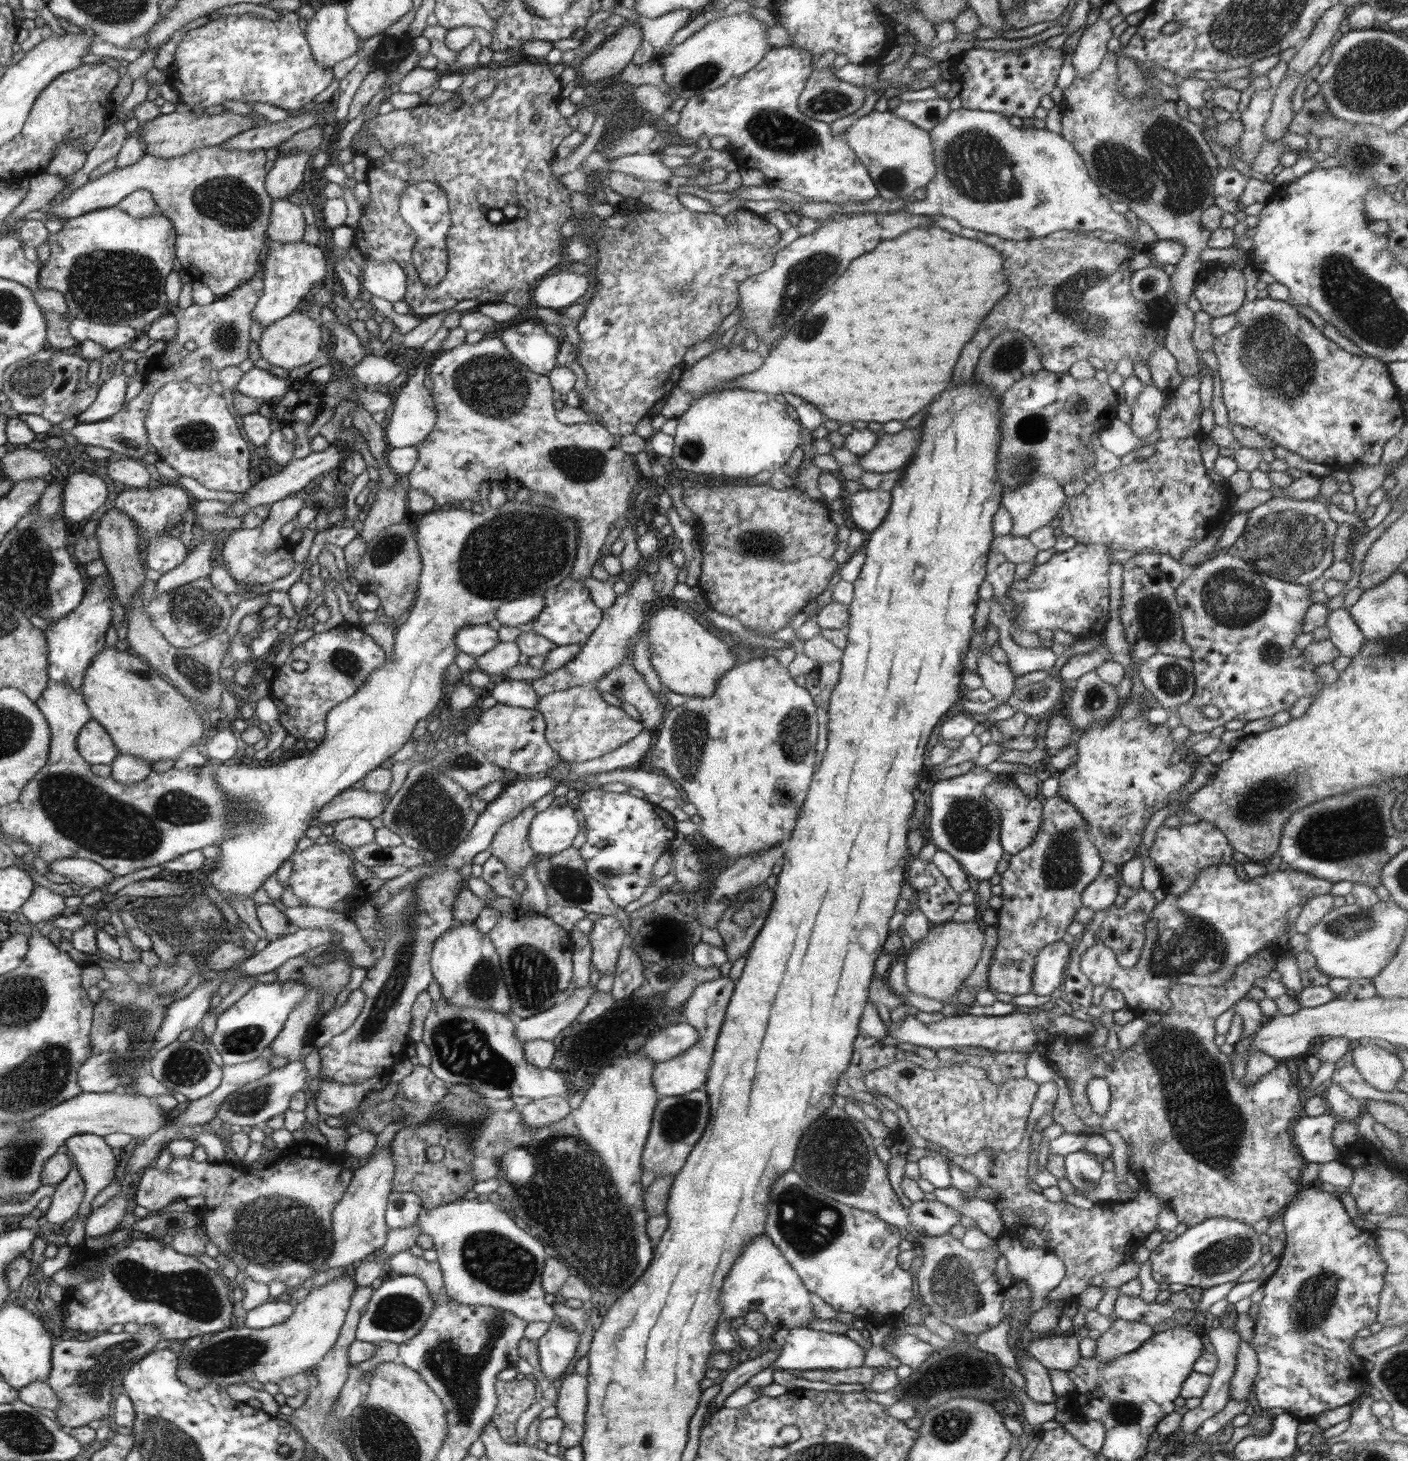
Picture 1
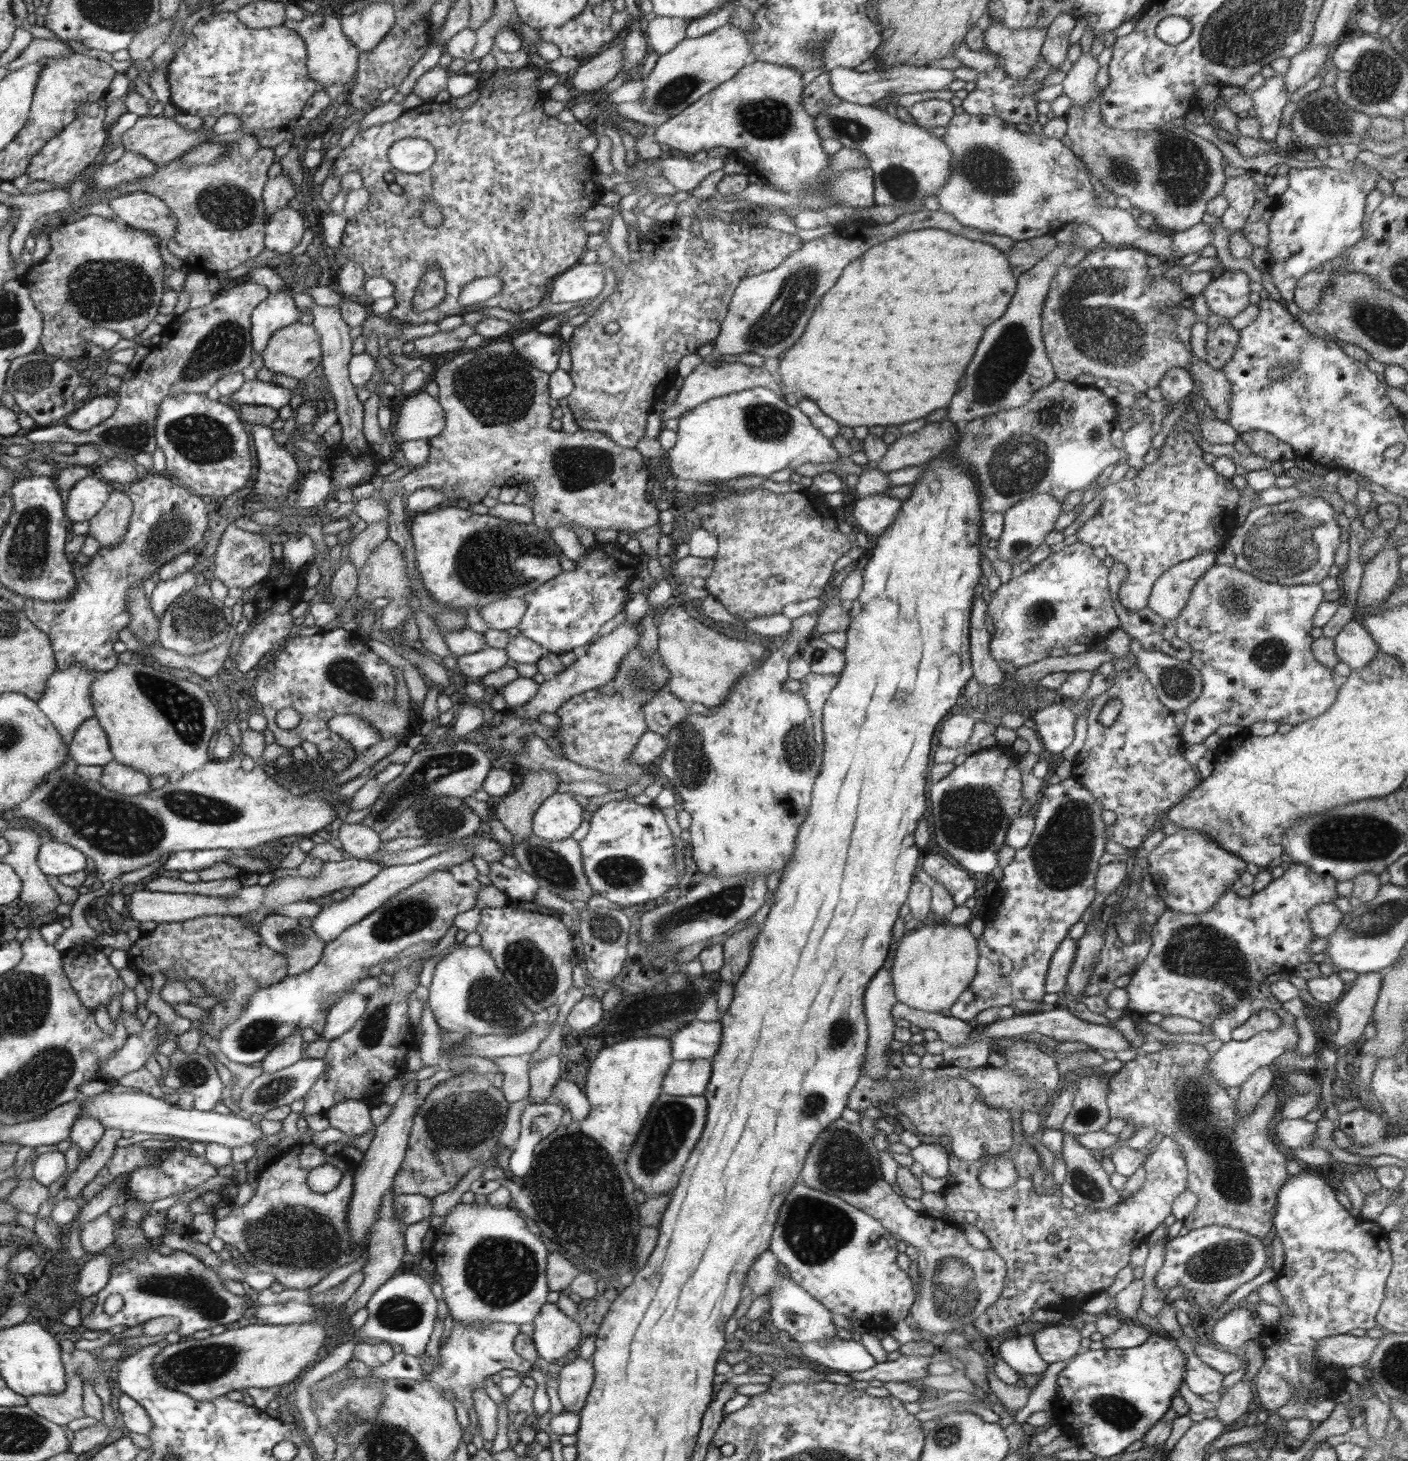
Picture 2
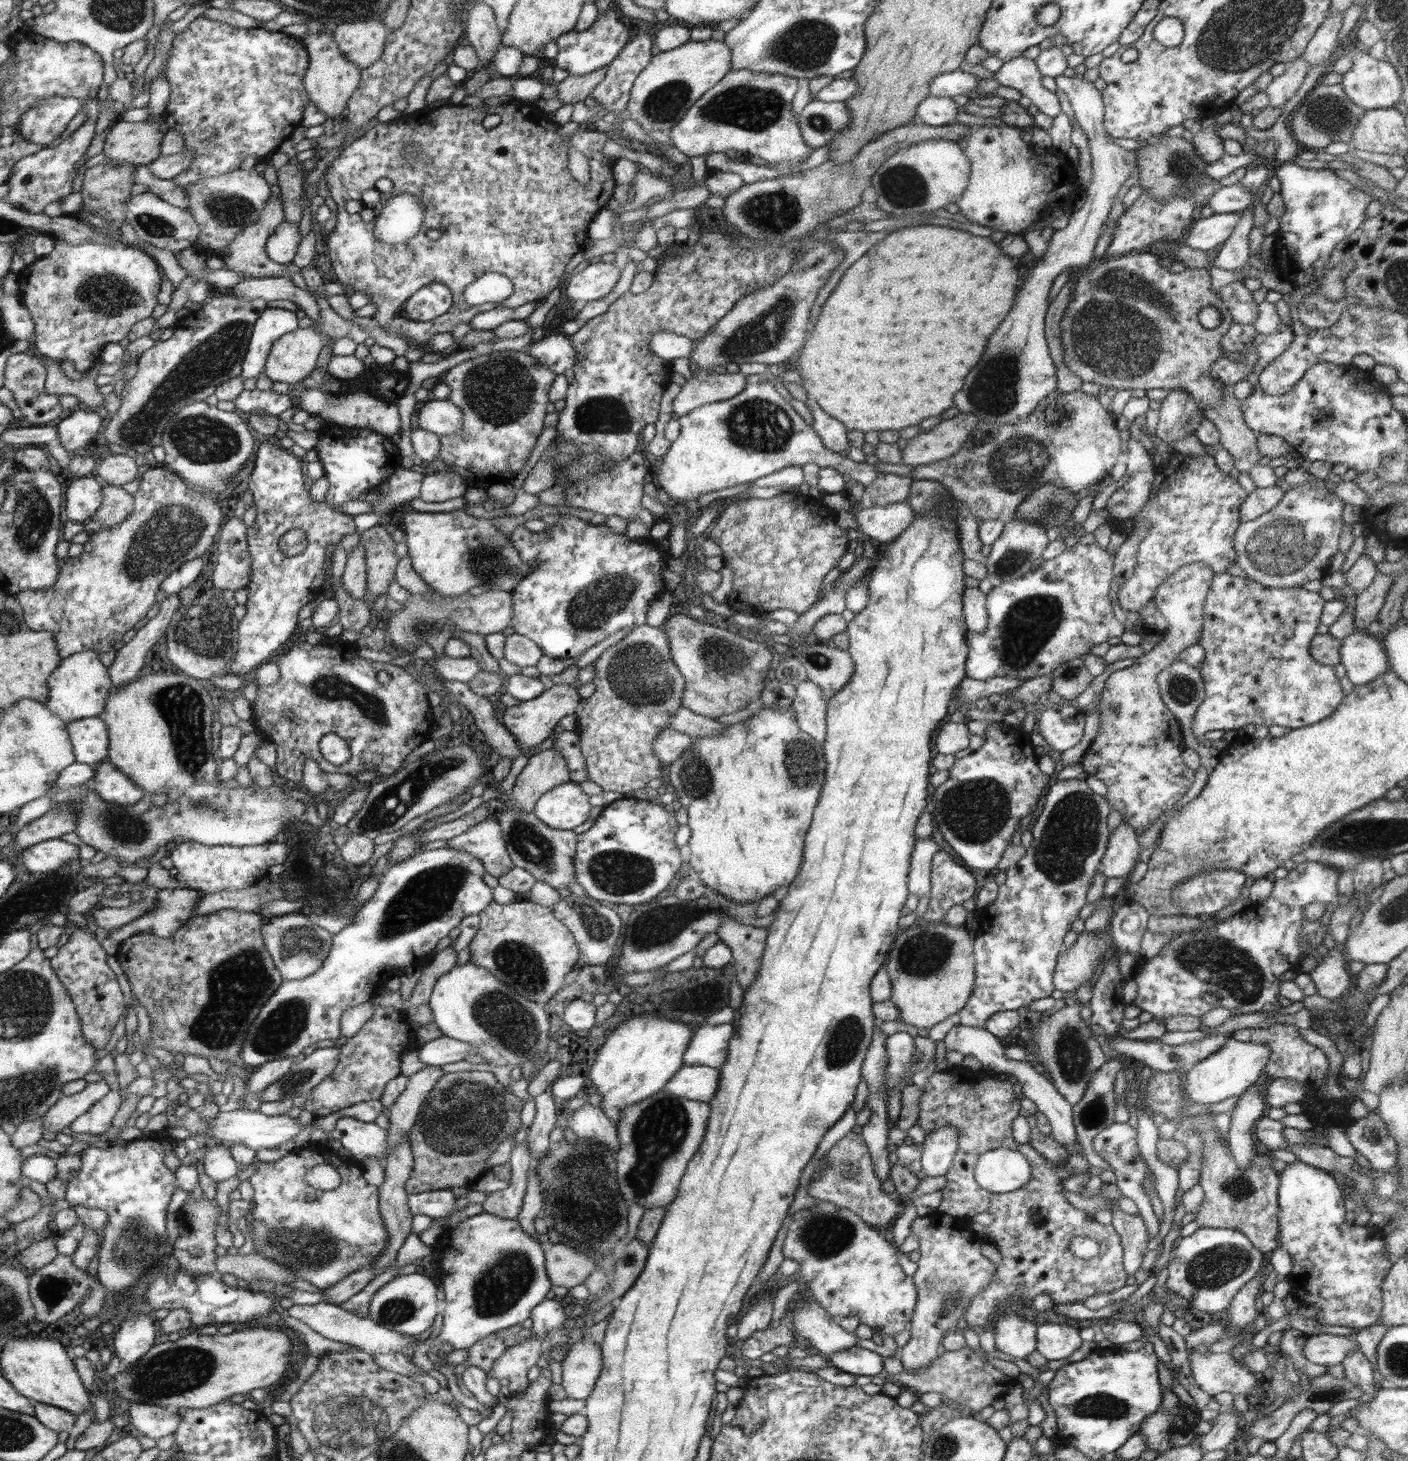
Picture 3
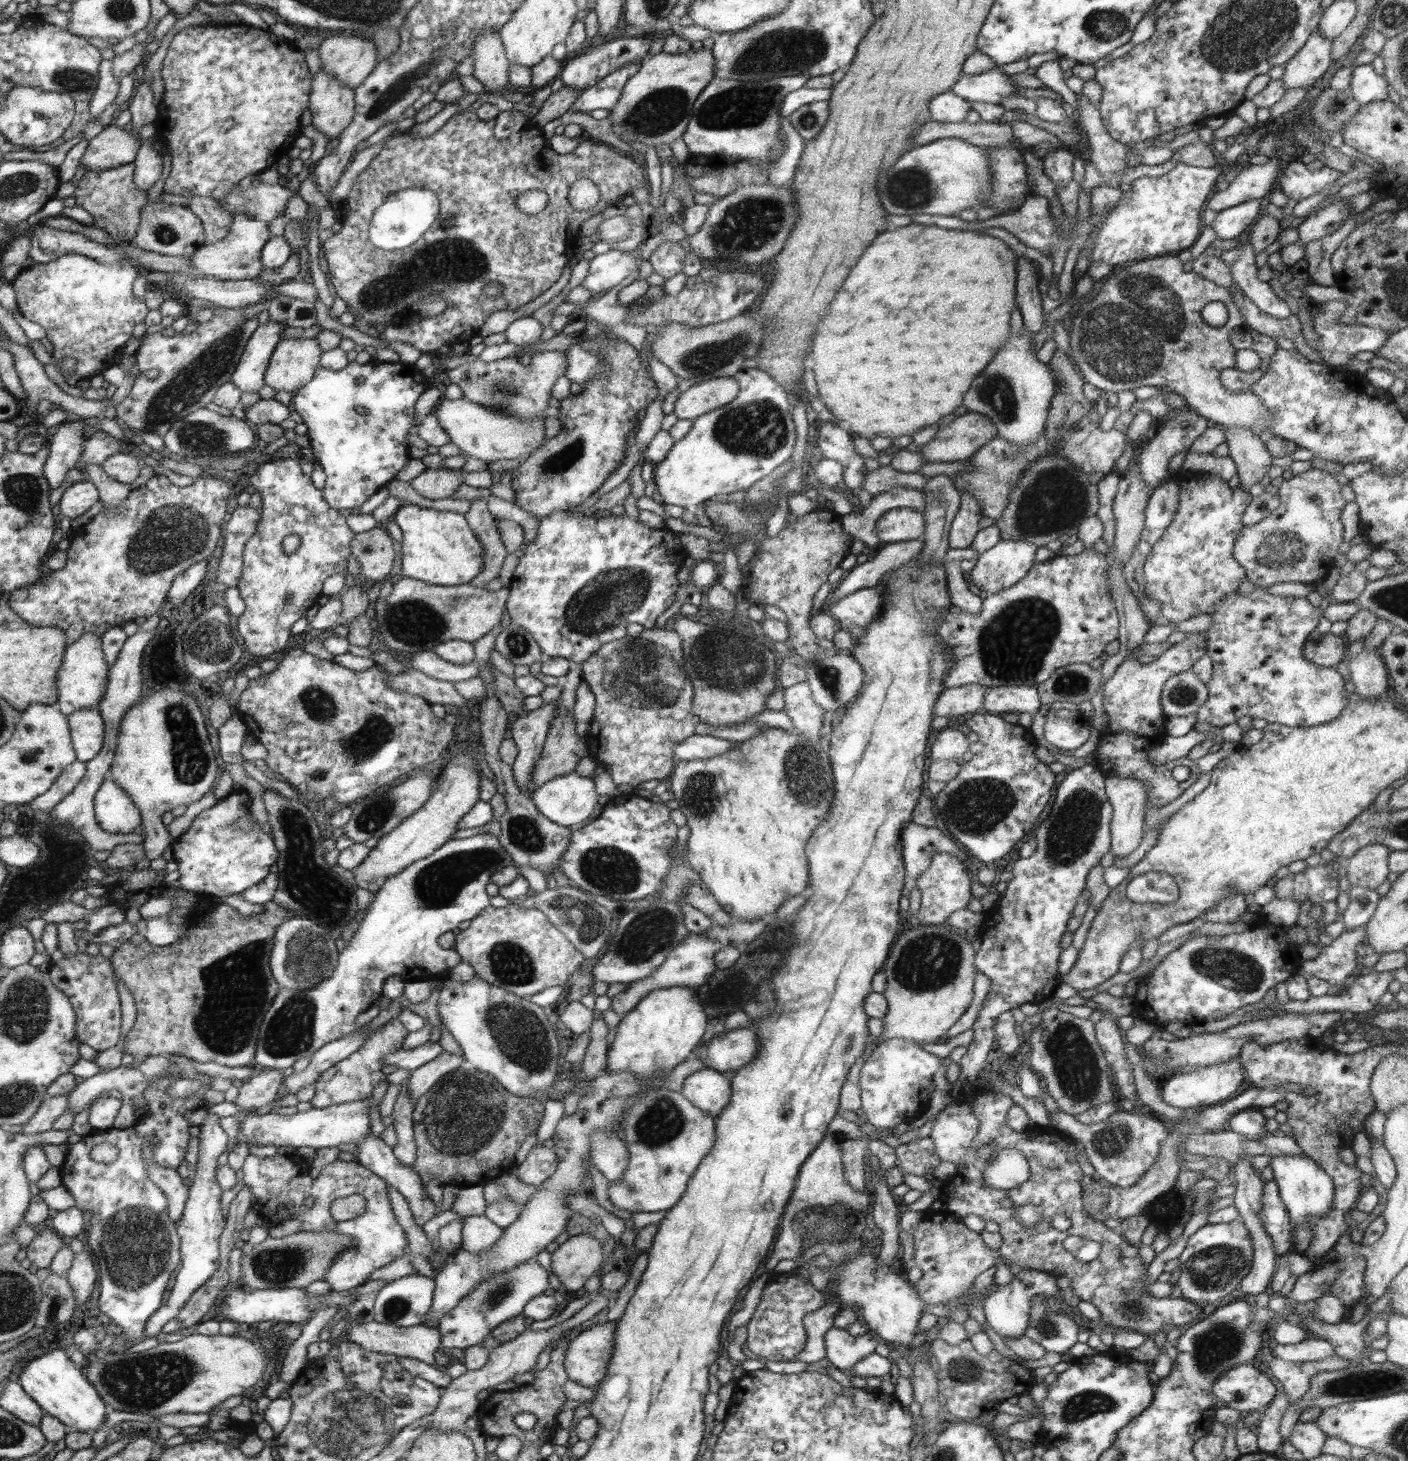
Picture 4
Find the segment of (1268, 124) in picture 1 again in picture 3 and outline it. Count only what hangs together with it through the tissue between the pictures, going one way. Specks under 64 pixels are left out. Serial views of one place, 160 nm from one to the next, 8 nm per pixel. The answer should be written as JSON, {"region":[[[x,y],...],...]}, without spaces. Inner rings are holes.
{"region":[[[1329,13],[1319,24],[1318,30],[1310,39],[1308,47],[1301,56],[1308,63],[1309,69],[1328,61],[1336,48],[1336,40],[1338,40],[1338,34],[1342,28],[1343,18],[1342,13]]]}

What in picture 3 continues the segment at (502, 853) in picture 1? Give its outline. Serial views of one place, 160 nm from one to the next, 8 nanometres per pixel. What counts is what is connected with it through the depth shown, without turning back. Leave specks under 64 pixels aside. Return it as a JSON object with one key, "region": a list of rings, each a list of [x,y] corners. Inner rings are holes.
{"region":[[[554,748],[541,750],[538,754],[534,754],[531,760],[528,760],[528,764],[524,767],[524,770],[520,772],[520,775],[514,783],[513,791],[508,793],[508,801],[506,802],[506,808],[516,808],[516,810],[522,810],[522,812],[533,812],[537,806],[538,800],[546,792],[558,788],[558,785],[566,784],[570,781],[570,772],[567,768],[567,762],[562,758],[562,754]]]}

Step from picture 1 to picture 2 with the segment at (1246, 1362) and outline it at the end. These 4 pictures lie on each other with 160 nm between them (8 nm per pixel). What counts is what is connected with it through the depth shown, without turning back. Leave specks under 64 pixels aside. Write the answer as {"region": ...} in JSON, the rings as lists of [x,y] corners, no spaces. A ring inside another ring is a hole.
{"region":[[[1242,1379],[1239,1383],[1230,1387],[1222,1399],[1216,1403],[1217,1419],[1223,1422],[1226,1428],[1230,1426],[1244,1414],[1248,1412],[1248,1406],[1253,1400],[1250,1384],[1246,1383],[1246,1379]]]}

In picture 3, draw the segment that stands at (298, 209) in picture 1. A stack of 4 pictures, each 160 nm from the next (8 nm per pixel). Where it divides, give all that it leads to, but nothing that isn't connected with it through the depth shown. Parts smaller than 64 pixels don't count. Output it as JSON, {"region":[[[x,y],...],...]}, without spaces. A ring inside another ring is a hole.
{"region":[[[285,220],[273,236],[269,237],[265,250],[273,262],[285,265],[292,264],[301,240],[302,236],[299,233],[298,226],[294,226]]]}

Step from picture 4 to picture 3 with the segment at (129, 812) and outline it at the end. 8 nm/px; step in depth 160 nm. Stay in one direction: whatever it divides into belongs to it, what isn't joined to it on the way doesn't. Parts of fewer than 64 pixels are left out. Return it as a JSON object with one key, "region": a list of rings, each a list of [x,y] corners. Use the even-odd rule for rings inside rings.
{"region":[[[107,762],[96,769],[88,786],[102,801],[114,805],[134,805],[146,797],[146,793],[134,785],[134,780]]]}

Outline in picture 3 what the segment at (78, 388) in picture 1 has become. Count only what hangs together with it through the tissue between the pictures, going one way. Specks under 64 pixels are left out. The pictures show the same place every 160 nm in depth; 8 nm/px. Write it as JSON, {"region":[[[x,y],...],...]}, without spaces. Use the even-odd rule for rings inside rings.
{"region":[[[25,353],[13,354],[5,368],[5,387],[13,393],[23,418],[26,418],[32,425],[55,425],[62,414],[63,409],[60,407],[58,395],[44,392],[46,369],[45,364],[40,362],[39,358]]]}

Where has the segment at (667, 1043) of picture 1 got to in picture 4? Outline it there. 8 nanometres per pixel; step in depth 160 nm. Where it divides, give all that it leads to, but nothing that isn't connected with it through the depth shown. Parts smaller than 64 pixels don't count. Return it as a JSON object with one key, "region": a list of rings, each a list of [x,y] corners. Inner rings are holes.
{"region":[[[733,1029],[724,1036],[714,1036],[708,1045],[701,1045],[699,1056],[710,1069],[722,1073],[744,1068],[755,1059],[758,1049],[758,1037],[754,1029]]]}

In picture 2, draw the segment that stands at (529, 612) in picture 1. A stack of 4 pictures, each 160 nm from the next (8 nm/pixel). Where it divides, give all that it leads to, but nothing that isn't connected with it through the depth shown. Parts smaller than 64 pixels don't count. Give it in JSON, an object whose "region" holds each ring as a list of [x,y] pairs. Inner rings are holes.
{"region":[[[506,597],[480,607],[478,614],[489,629],[507,631],[520,624],[525,616],[526,607],[523,597]]]}

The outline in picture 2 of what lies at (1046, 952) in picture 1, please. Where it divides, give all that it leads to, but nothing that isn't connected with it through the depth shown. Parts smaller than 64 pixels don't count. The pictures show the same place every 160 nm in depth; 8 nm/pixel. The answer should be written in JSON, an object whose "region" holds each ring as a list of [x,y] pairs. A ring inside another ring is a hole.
{"region":[[[1066,937],[1058,945],[1050,959],[1046,975],[1045,989],[1047,993],[1062,992],[1067,983],[1067,976],[1077,951],[1077,941]]]}

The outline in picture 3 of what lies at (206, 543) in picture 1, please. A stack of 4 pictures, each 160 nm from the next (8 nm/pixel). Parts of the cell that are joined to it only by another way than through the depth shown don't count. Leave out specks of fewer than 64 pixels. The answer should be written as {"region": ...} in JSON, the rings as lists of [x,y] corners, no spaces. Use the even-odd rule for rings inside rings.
{"region":[[[169,594],[160,604],[159,613],[136,631],[136,635],[129,642],[124,643],[123,647],[117,650],[113,664],[107,667],[112,681],[112,690],[134,682],[141,676],[144,658],[152,646],[165,635],[174,613],[180,606],[179,596]]]}

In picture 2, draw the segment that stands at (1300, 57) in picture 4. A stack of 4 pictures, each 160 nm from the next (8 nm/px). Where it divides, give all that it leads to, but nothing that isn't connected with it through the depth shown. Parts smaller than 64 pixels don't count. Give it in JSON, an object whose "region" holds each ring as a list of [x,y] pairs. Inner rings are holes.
{"region":[[[1276,75],[1266,79],[1258,89],[1242,87],[1242,90],[1254,101],[1251,115],[1261,122],[1261,138],[1274,141],[1281,125],[1282,110],[1290,102],[1284,77]]]}

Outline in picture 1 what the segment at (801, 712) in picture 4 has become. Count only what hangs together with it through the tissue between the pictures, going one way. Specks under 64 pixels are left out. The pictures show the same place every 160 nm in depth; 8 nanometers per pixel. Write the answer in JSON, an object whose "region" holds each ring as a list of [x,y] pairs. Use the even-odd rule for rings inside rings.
{"region":[[[831,662],[823,664],[811,670],[807,675],[804,688],[813,696],[816,704],[816,720],[819,722],[816,742],[816,765],[814,772],[820,768],[820,762],[823,760],[826,752],[828,740],[828,701],[831,698],[831,692],[836,683],[839,681],[839,672],[841,662]]]}

